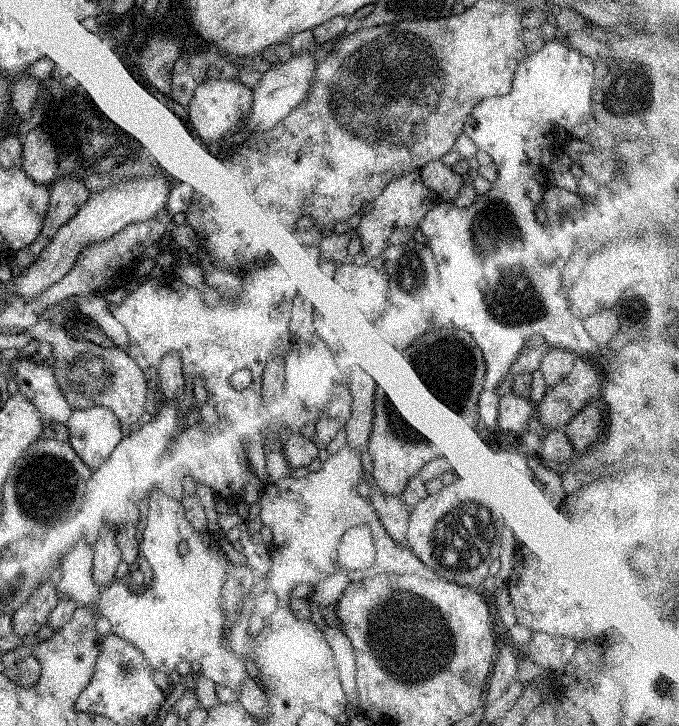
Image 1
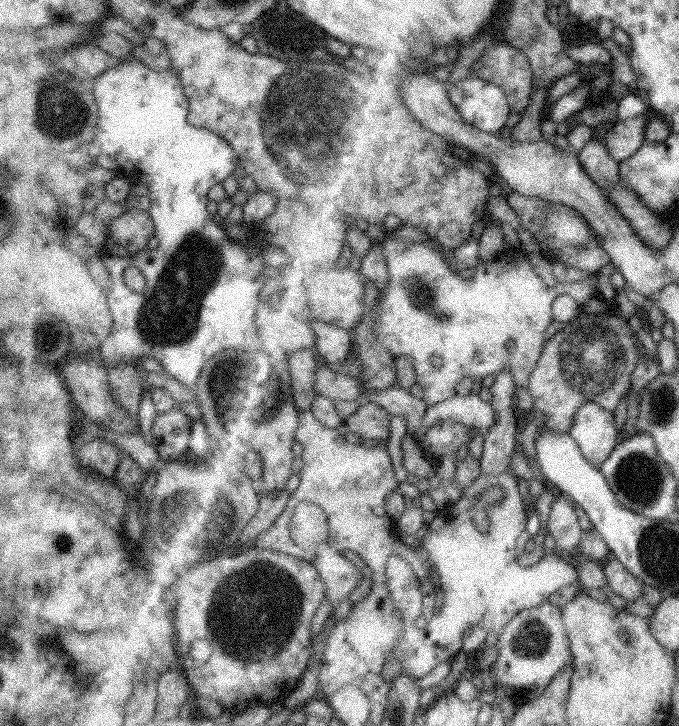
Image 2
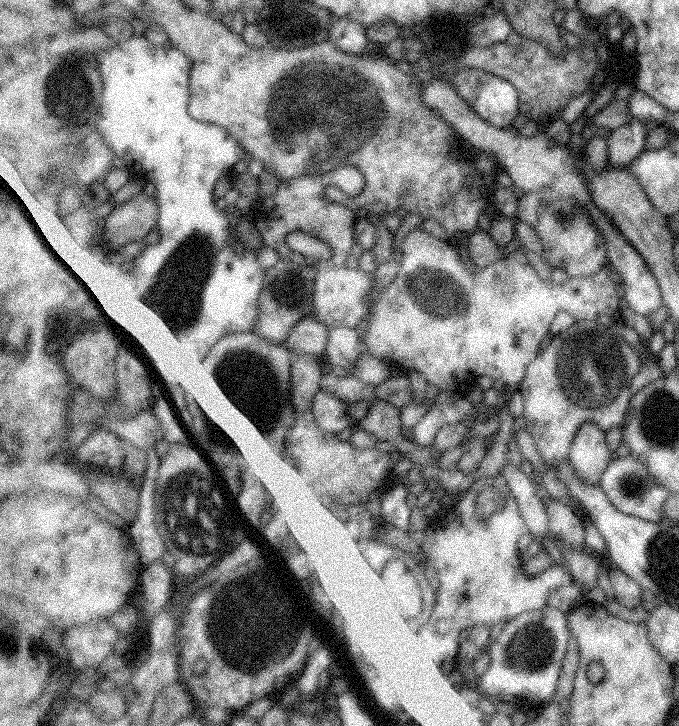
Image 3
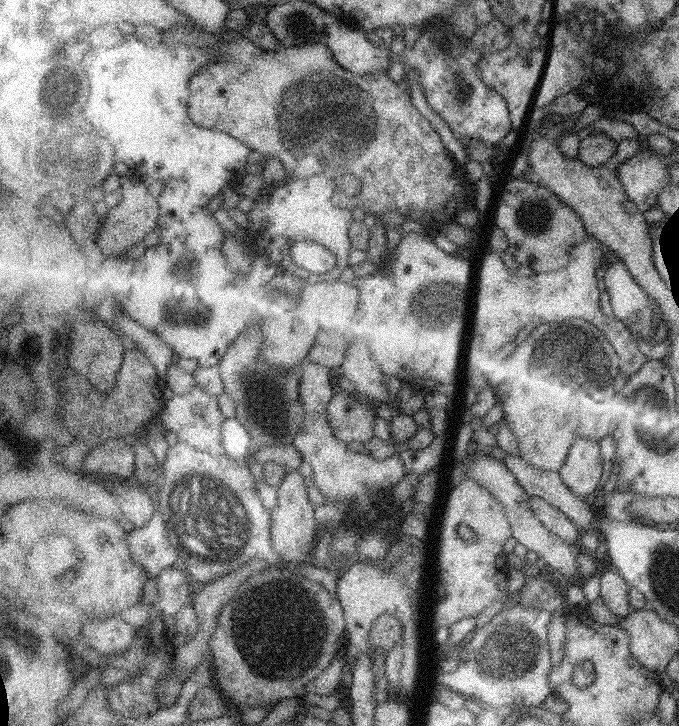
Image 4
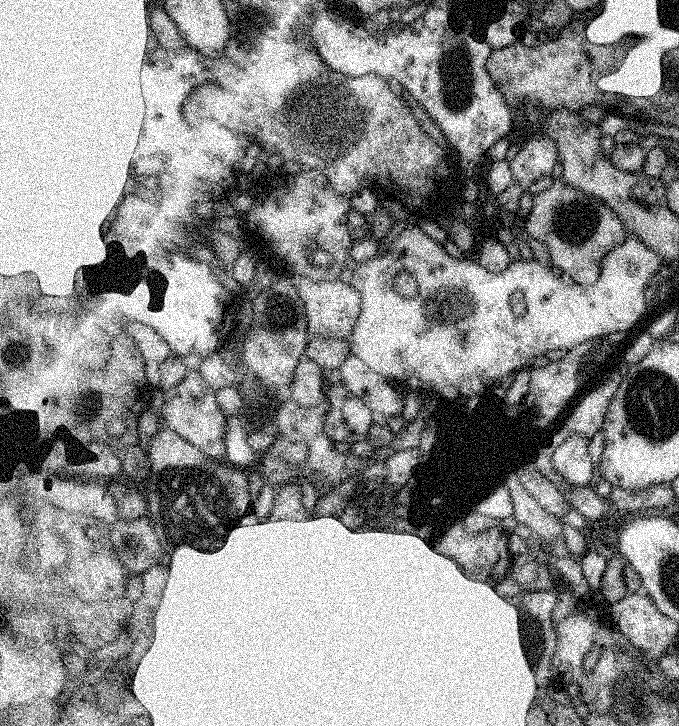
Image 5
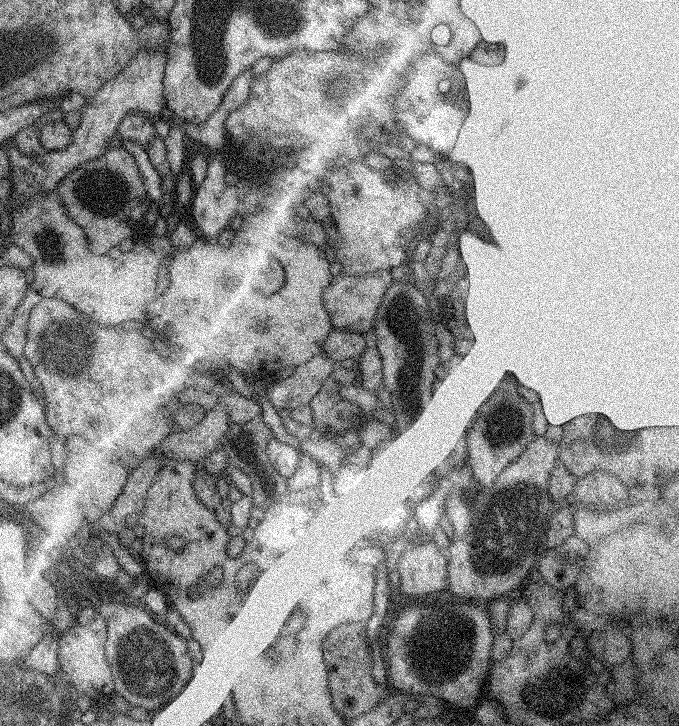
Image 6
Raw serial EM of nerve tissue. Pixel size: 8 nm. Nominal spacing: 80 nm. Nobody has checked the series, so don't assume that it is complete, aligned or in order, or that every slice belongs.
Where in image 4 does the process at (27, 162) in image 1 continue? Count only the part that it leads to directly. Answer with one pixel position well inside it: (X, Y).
(599, 150)

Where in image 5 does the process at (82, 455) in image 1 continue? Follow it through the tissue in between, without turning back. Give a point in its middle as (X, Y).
(574, 462)

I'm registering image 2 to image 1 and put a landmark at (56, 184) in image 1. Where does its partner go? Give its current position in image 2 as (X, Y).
(609, 156)

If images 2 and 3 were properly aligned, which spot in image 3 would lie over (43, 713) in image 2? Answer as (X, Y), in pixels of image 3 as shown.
(37, 711)

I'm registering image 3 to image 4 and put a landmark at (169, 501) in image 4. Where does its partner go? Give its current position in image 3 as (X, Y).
(155, 495)

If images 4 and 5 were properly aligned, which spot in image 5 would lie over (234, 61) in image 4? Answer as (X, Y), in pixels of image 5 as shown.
(232, 71)

